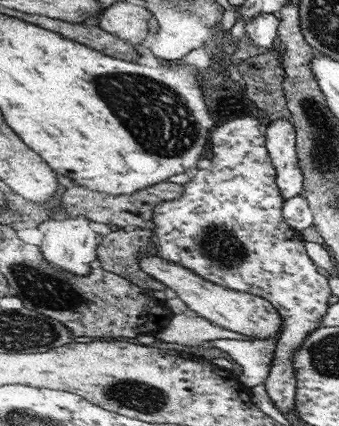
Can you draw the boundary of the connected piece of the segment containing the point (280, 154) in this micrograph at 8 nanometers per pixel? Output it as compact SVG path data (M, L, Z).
M279 118L271 119L266 127L269 153L277 170L277 181L285 201L300 195L303 189L303 172L296 154L296 131L292 121Z

